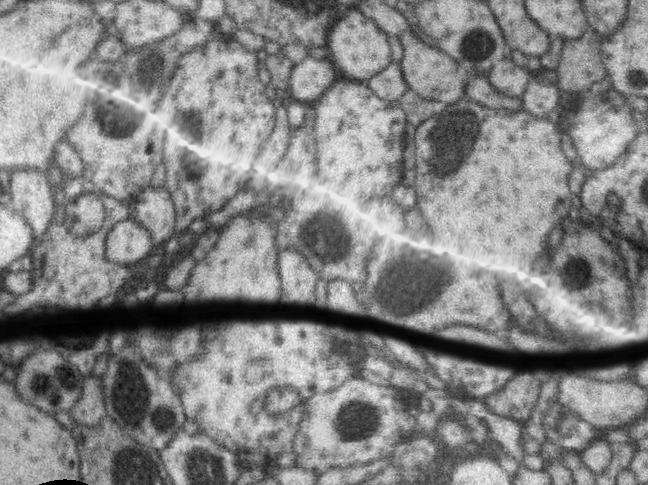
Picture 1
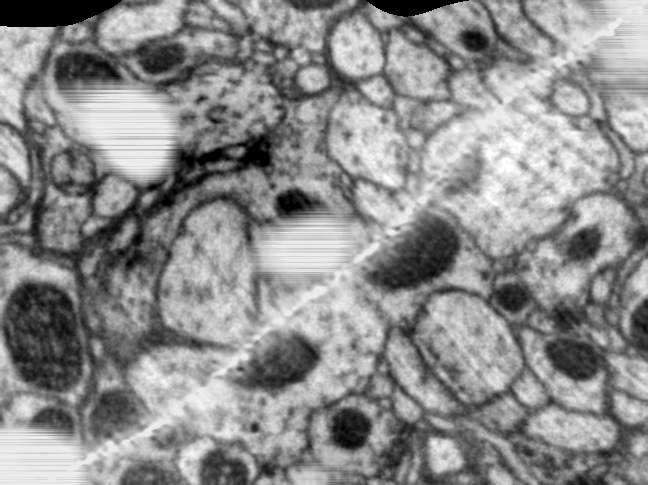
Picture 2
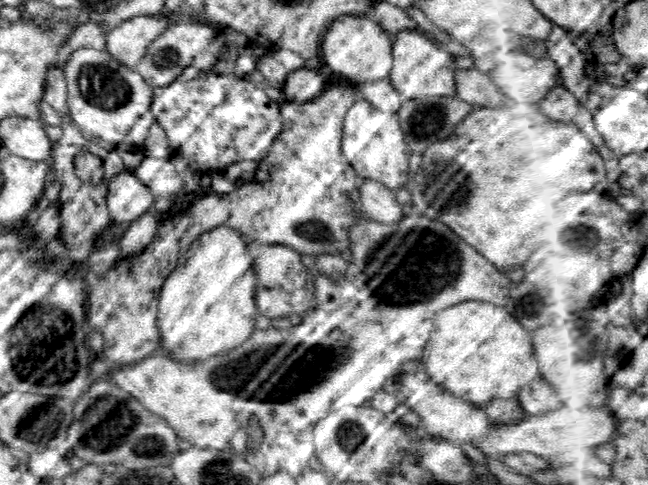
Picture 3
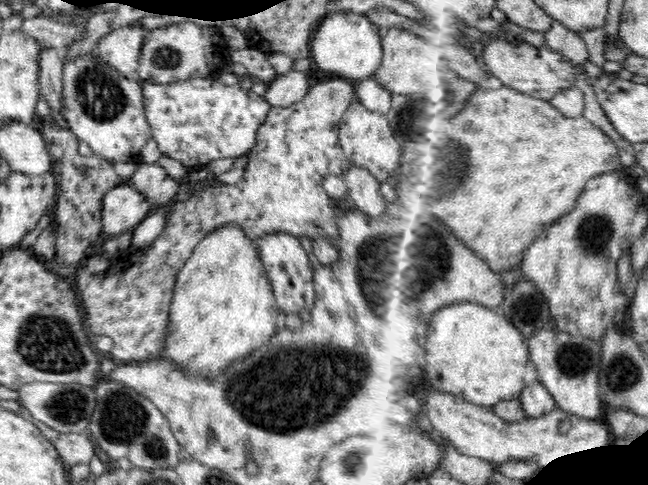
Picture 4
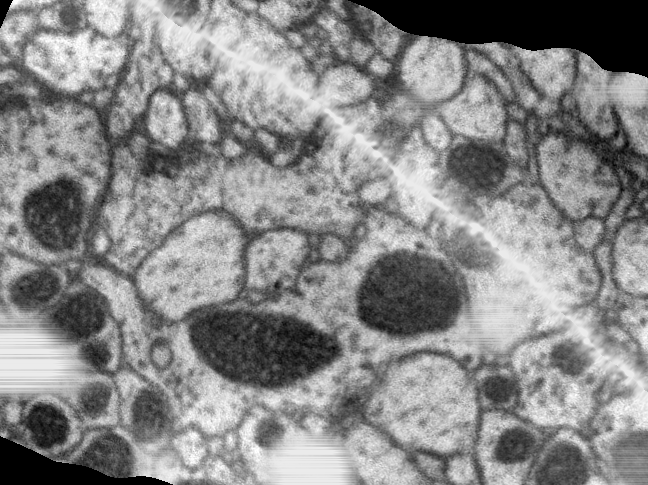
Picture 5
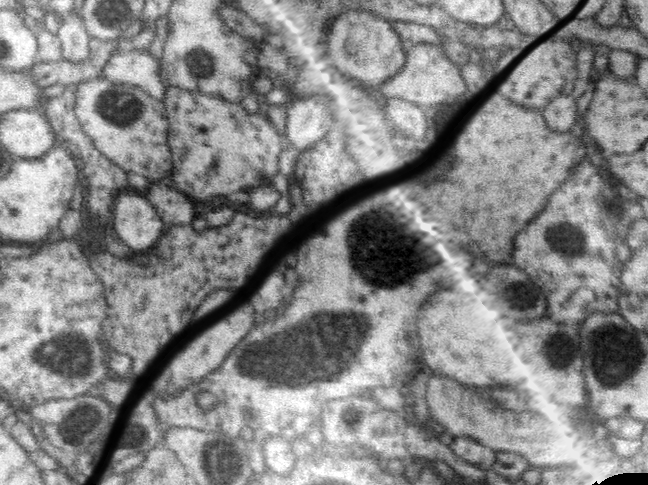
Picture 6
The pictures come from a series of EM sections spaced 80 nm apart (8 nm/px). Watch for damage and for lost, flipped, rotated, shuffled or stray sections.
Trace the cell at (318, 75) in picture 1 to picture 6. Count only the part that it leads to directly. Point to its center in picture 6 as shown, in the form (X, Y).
(308, 120)

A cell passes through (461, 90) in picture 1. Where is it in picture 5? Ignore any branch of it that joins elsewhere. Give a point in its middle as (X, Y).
(477, 111)

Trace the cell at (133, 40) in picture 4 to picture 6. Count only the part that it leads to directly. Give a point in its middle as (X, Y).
(139, 68)

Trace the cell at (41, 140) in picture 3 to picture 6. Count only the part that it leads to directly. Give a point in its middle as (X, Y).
(27, 135)

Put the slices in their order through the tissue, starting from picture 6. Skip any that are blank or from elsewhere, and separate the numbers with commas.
6, 5, 4, 3, 2, 1

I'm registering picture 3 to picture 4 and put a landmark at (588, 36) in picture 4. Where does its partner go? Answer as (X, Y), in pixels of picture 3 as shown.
(588, 39)

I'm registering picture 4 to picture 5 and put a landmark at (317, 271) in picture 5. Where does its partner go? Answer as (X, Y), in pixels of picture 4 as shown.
(322, 275)

